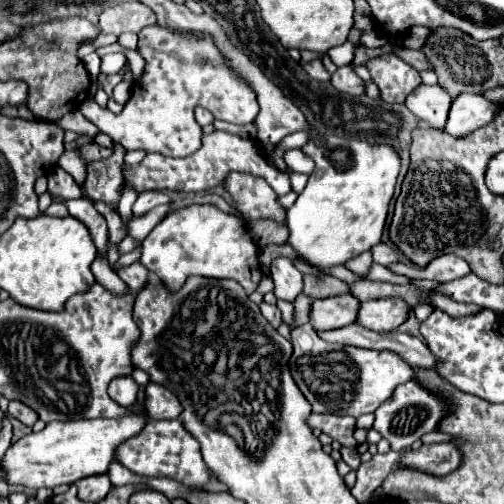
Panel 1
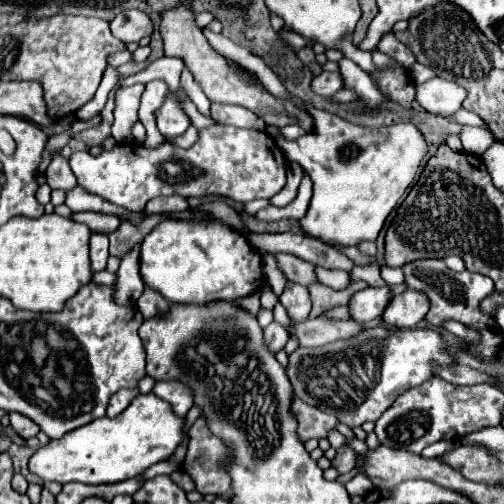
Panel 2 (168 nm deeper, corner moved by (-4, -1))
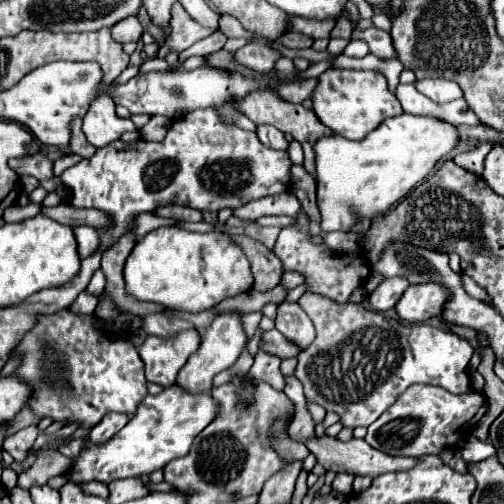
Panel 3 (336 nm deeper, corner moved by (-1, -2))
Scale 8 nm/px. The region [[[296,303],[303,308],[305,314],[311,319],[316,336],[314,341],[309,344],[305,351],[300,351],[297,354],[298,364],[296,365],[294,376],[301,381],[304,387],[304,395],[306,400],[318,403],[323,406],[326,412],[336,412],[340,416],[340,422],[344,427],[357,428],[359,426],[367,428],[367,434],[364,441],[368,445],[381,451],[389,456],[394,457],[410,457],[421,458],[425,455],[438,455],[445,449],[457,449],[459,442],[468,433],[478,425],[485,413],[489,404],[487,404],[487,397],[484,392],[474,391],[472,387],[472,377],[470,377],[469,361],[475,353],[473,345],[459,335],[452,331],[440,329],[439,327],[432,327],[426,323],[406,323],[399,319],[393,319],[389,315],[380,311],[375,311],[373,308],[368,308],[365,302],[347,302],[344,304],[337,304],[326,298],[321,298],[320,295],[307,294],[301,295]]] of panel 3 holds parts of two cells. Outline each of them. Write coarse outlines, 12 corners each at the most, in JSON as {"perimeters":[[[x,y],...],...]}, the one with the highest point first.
{"perimeters":[[[365,302],[296,303],[306,400],[368,428],[413,384],[474,391],[473,345]],[[413,384],[367,428],[389,456],[457,449],[489,404]]]}

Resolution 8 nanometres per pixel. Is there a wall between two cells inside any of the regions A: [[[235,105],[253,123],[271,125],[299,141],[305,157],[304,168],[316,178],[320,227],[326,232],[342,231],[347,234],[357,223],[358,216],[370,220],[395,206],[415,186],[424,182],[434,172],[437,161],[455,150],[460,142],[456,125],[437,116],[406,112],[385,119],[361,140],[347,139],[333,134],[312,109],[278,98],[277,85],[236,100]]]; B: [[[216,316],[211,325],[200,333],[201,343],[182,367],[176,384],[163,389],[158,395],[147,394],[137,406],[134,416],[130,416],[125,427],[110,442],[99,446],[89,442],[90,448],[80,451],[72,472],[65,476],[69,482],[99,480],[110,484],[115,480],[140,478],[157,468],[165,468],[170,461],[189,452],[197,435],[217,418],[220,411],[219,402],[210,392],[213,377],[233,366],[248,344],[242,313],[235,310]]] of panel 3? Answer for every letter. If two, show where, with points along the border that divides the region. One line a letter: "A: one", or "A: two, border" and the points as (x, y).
A: two, border (332, 134), (322, 137), (313, 146), (315, 176)
B: two, border (175, 384), (190, 391), (209, 391)

